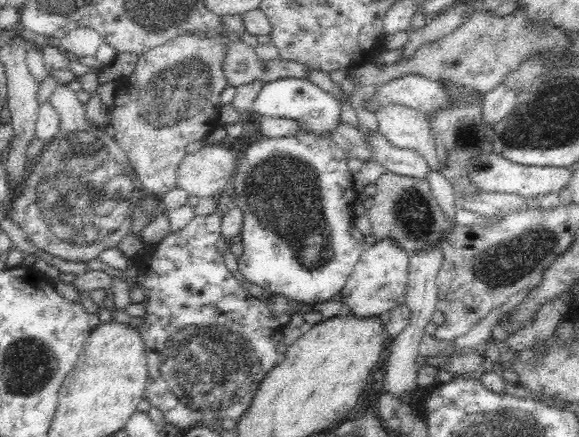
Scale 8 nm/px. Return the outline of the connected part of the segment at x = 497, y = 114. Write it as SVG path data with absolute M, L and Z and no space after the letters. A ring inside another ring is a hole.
M502 84L485 94L483 103L482 118L484 125L493 127L498 121L502 121L504 117L508 117L508 113L516 107L517 98L521 91L513 91L507 89Z

